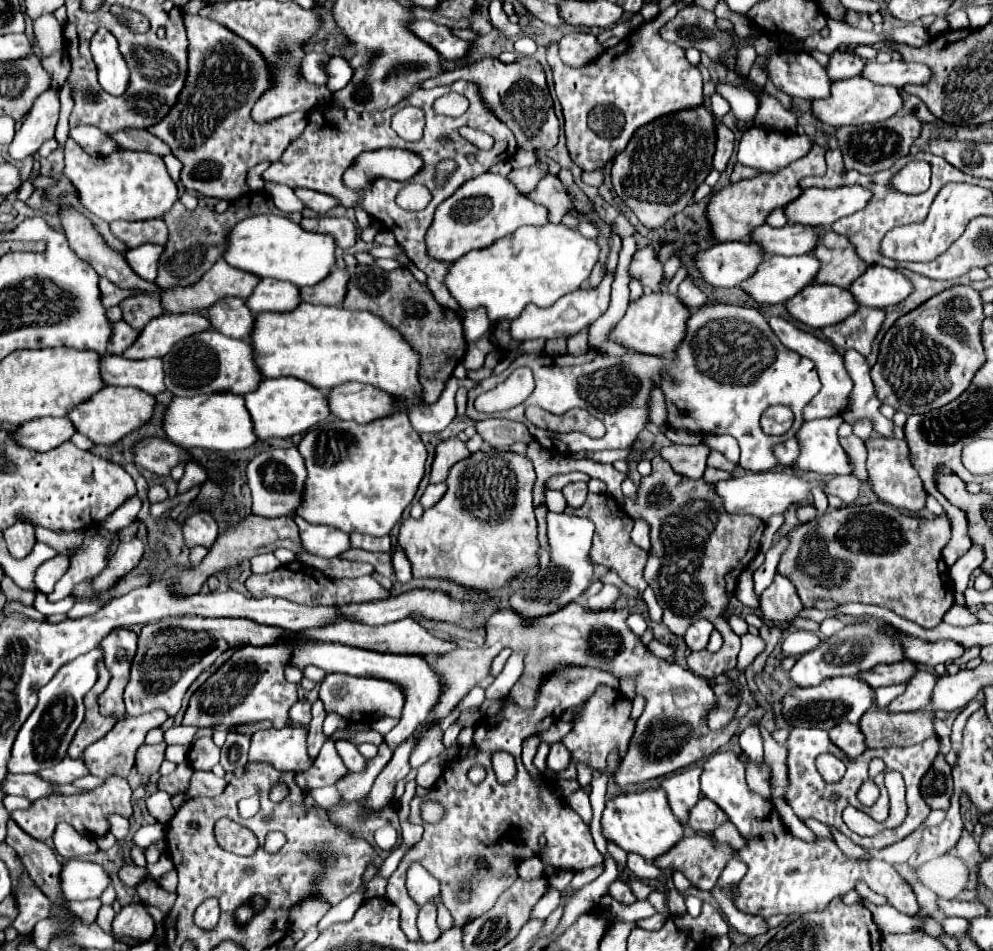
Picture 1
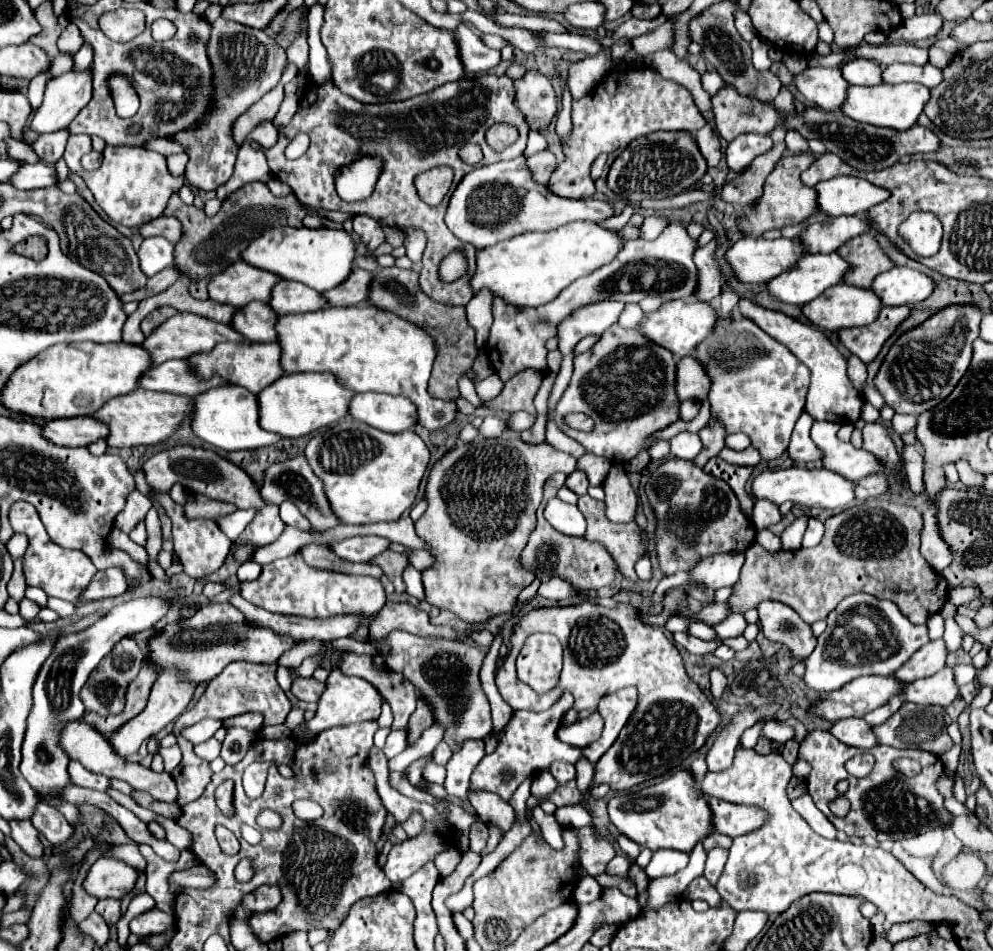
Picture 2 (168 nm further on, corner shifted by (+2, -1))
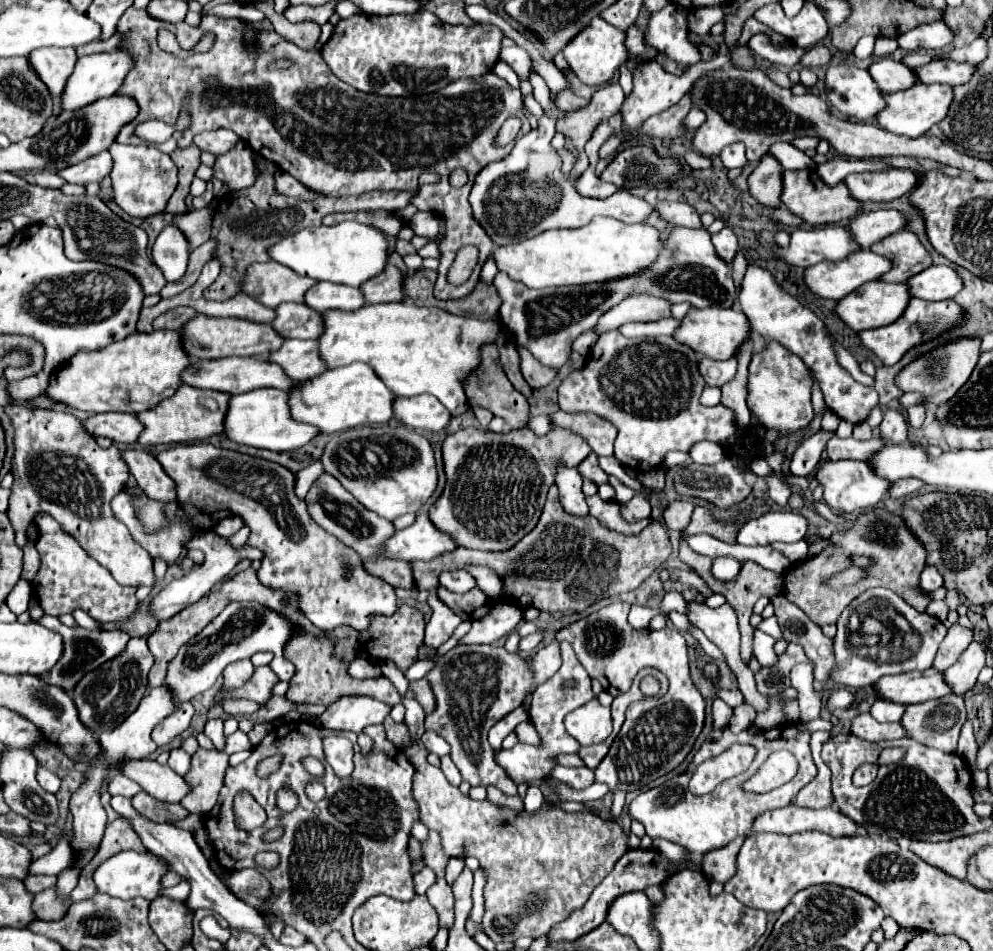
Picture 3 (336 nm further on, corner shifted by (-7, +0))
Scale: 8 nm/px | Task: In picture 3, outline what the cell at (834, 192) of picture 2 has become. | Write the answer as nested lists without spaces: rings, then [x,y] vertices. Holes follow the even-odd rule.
[[[890,168],[882,172],[860,172],[850,174],[846,180],[850,194],[860,202],[888,202],[910,192],[918,178],[912,170]]]

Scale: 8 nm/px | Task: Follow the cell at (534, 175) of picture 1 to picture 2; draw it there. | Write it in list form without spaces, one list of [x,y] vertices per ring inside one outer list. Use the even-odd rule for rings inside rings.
[[[541,151],[541,153],[527,159],[527,169],[531,171],[533,181],[539,185],[547,185],[555,167],[557,167],[557,159],[551,151]]]

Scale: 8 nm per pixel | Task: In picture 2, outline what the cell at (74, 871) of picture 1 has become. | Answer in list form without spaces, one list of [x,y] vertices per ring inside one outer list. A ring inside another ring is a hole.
[[[101,857],[89,867],[81,887],[97,899],[105,897],[121,899],[123,895],[133,891],[135,881],[137,881],[137,871],[133,867],[117,859]]]

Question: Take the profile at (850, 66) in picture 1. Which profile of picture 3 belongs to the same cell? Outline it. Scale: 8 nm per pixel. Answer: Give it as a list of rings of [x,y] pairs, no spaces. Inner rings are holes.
[[[892,58],[876,60],[868,68],[868,72],[872,74],[872,78],[880,86],[880,90],[884,90],[886,94],[900,92],[900,90],[906,90],[906,88],[912,88],[914,84],[918,84],[916,72],[908,66],[904,66],[902,62],[892,60]]]

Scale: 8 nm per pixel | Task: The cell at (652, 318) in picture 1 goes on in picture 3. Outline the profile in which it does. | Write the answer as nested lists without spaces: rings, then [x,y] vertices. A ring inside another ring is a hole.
[[[692,308],[688,316],[682,320],[680,330],[674,334],[674,338],[682,344],[688,344],[692,350],[696,350],[698,356],[706,356],[712,360],[728,360],[734,358],[740,350],[740,346],[752,338],[752,326],[744,312],[736,312],[734,308],[708,308],[708,310],[696,310]]]

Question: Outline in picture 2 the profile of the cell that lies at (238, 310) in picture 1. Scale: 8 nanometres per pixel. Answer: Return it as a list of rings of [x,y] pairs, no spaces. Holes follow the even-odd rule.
[[[251,301],[235,311],[231,319],[231,327],[239,331],[245,341],[251,341],[251,343],[277,341],[275,319],[277,315],[271,311],[267,303]]]

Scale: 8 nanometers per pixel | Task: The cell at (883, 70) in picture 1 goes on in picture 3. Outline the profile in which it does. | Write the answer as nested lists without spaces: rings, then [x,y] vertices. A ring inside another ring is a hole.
[[[932,60],[926,66],[916,68],[916,74],[920,78],[920,82],[924,84],[950,84],[950,86],[958,86],[962,82],[968,82],[972,78],[976,70],[976,64],[968,64],[968,62],[956,62],[956,60]]]

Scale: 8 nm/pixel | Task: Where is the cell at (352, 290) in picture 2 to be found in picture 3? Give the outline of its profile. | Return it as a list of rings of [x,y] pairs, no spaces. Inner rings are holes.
[[[390,264],[388,270],[380,274],[380,278],[372,278],[364,282],[364,286],[360,288],[366,296],[366,302],[376,304],[376,302],[402,302],[404,300],[402,286],[404,286],[402,270]]]

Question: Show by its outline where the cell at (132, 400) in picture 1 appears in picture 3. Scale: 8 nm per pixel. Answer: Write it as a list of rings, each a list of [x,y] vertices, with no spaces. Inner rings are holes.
[[[180,386],[180,390],[160,402],[160,406],[138,414],[140,422],[144,422],[144,434],[140,434],[138,442],[144,446],[156,444],[186,444],[196,440],[206,440],[216,434],[224,434],[224,418],[228,412],[230,394],[216,390],[200,390],[192,386]]]

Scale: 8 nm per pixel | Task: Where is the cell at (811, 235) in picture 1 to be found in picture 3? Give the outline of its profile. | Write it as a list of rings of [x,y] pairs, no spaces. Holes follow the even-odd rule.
[[[876,210],[864,212],[852,222],[852,230],[856,230],[856,238],[864,242],[864,246],[872,246],[874,242],[902,230],[908,224],[908,218],[898,210]]]

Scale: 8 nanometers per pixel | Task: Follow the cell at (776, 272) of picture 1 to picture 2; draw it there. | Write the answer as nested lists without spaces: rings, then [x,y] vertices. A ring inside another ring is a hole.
[[[821,253],[819,255],[805,255],[803,259],[799,259],[799,263],[795,263],[793,267],[783,271],[775,279],[771,279],[767,283],[767,291],[769,291],[769,295],[773,295],[775,299],[779,299],[783,303],[803,305],[803,303],[819,297],[827,287],[841,283],[841,277],[845,275],[847,269],[849,269],[849,265],[837,253],[829,253],[829,255],[821,255]]]

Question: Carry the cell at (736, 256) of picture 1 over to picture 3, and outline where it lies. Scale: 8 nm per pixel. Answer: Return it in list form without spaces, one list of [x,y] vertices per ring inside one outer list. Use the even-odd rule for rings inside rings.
[[[826,226],[792,232],[790,246],[776,252],[786,264],[808,268],[824,260],[846,260],[860,250],[848,226]]]

